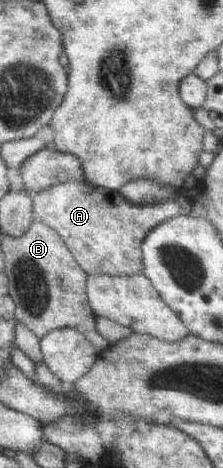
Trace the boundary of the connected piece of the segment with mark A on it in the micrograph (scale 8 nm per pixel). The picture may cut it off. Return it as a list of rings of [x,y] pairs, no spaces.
[[[67,179],[62,183],[51,185],[42,191],[34,192],[25,190],[31,197],[34,220],[45,223],[59,238],[65,247],[74,256],[76,263],[86,273],[86,293],[88,303],[96,317],[100,316],[139,334],[148,334],[155,338],[166,340],[168,343],[176,343],[189,334],[187,326],[164,303],[160,294],[152,287],[152,283],[142,274],[141,246],[146,234],[152,229],[166,222],[170,217],[188,216],[191,214],[191,198],[186,194],[178,195],[170,201],[159,204],[133,204],[119,192],[99,185],[92,185],[86,179]]]

